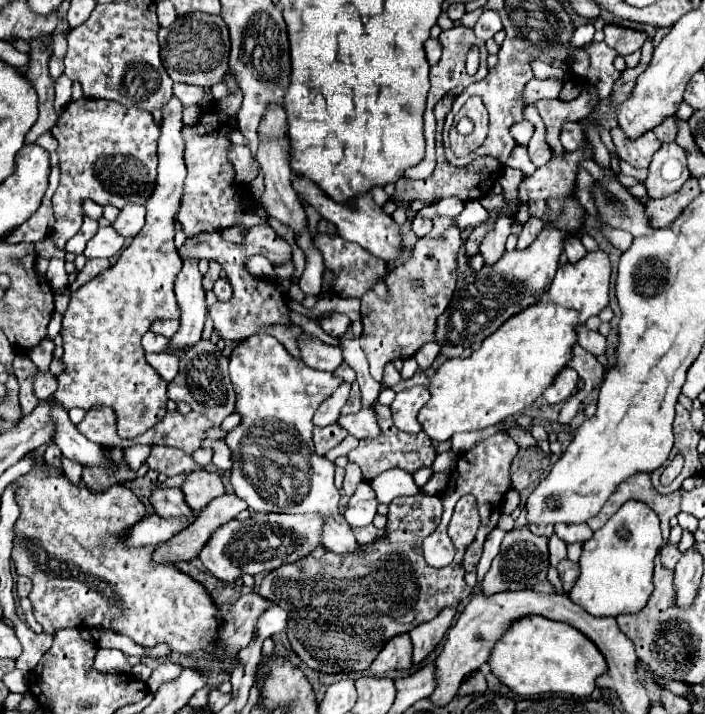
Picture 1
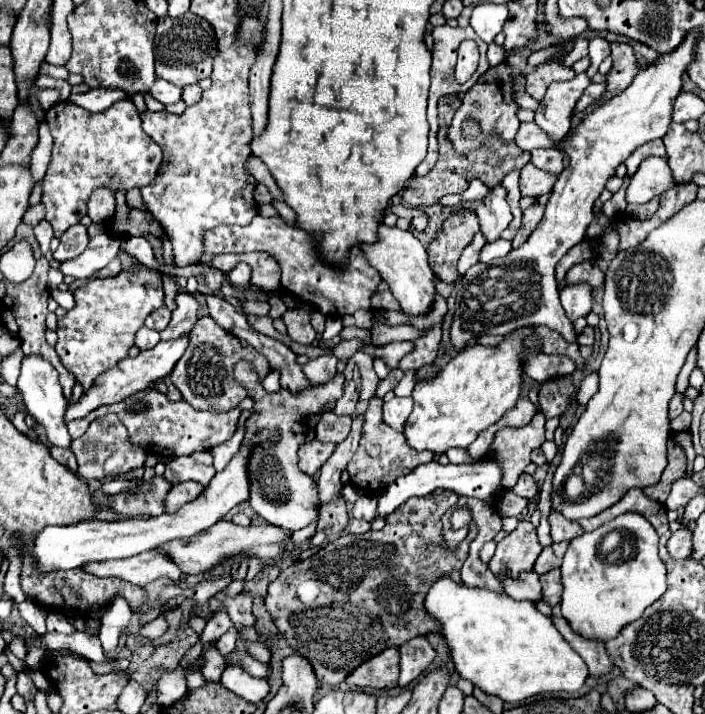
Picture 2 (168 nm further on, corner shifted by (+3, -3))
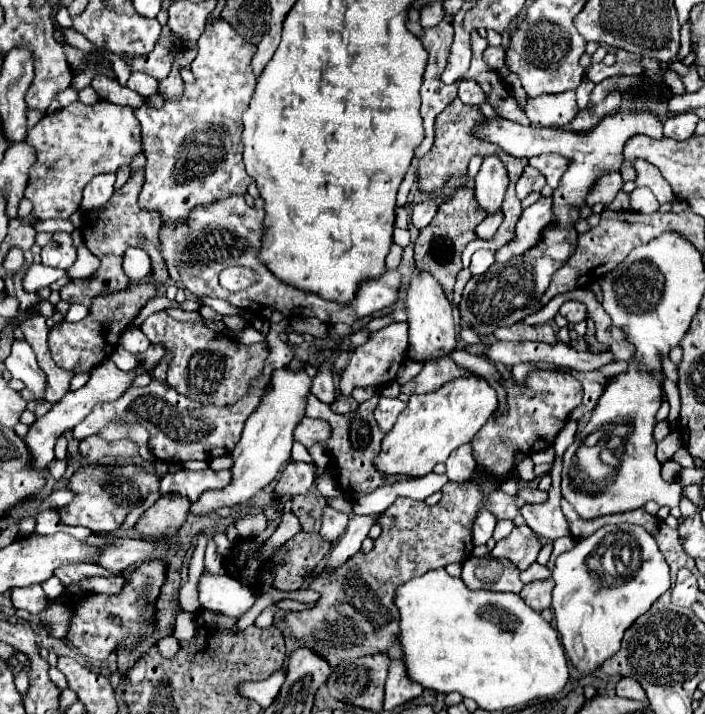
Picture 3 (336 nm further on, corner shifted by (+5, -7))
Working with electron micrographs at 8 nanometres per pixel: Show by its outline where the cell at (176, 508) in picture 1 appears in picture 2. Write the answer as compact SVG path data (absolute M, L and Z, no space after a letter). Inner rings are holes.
M153 476L149 482L139 480L135 492L121 492L111 496L109 508L121 516L159 516L163 514L163 500L171 484L163 476Z

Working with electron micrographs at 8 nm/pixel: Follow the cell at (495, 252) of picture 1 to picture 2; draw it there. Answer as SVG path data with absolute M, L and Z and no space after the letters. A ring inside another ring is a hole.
M497 184L489 188L489 194L475 208L475 214L479 216L479 222L481 222L481 232L485 234L487 242L497 240L499 234L511 222L511 212L509 212L505 194L507 192L503 190L503 184Z

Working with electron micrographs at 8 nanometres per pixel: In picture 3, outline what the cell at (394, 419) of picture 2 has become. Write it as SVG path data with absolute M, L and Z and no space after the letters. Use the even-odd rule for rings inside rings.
M379 398L379 404L375 408L375 420L379 424L379 428L383 432L389 432L397 420L397 416L407 408L405 402L401 402L399 398Z

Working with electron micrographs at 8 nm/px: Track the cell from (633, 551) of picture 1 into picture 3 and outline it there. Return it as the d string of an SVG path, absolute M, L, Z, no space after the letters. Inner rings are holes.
M625 524L623 528L617 526L617 530L613 530L613 526L605 526L605 528L599 528L597 532L601 532L601 536L603 536L603 532L617 536L619 530L623 530L631 538L635 538L637 544L641 546L641 566L639 566L637 574L633 578L623 580L623 584L601 586L597 576L593 576L593 570L589 570L589 564L587 564L589 548L593 548L593 536L597 536L597 534L591 534L589 538L579 540L573 550L563 552L555 560L555 568L553 568L555 588L553 588L553 606L551 608L555 614L555 626L557 626L557 632L561 636L561 644L565 648L567 656L585 674L599 668L601 662L605 662L605 658L611 658L619 650L623 632L641 614L645 614L651 608L651 604L661 594L665 594L671 586L669 566L659 550L655 538L651 538L647 532L637 532L635 524Z

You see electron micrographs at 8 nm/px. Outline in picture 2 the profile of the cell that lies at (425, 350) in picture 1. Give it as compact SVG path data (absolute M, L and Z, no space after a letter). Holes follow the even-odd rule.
M413 370L407 371L405 372L404 377L395 387L394 393L397 397L411 396L415 385L416 385L415 371Z

